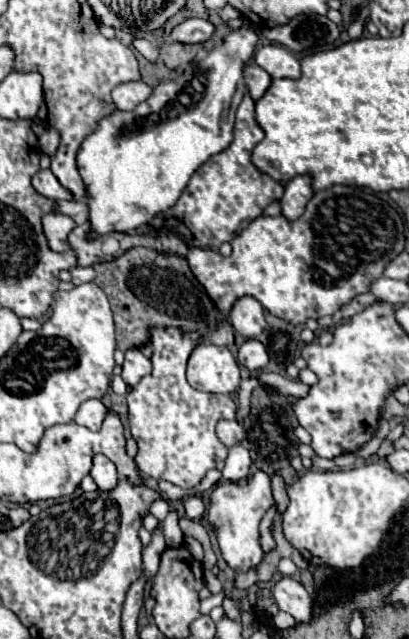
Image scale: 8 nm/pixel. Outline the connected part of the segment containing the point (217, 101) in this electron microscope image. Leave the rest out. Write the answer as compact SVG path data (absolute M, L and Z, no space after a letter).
M245 21L237 31L231 31L225 37L225 49L213 49L205 59L201 59L197 71L193 73L189 83L161 83L155 87L151 99L141 103L139 119L145 117L147 123L135 123L133 129L155 129L155 131L123 131L123 111L115 111L109 117L97 121L97 129L91 131L83 139L83 153L77 153L77 169L87 189L89 199L89 237L95 239L107 233L131 233L143 225L149 225L157 213L167 211L177 203L179 195L187 187L191 175L197 171L201 163L209 157L221 153L233 141L233 123L237 105L245 93L243 81L243 65L251 59L255 45L259 41L257 27Z

